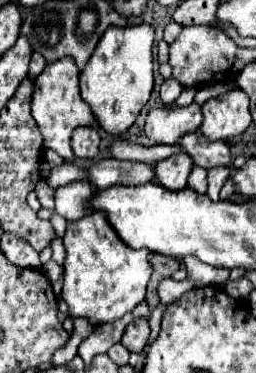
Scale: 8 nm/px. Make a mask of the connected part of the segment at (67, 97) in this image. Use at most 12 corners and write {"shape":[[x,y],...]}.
{"shape":[[68,56],[34,80],[32,116],[44,146],[72,160],[76,126],[94,124]]}

